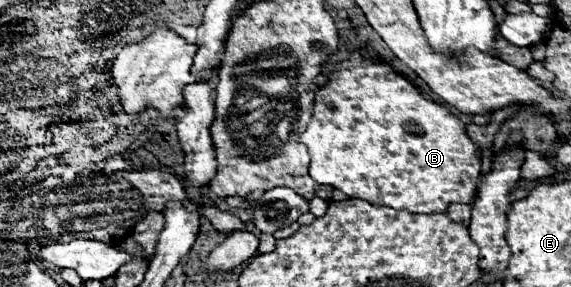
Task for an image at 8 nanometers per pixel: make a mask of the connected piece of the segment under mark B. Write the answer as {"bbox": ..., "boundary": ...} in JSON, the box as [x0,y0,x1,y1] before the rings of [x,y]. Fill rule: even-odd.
{"bbox":[299,54,481,214],"boundary":[[[359,54],[333,68],[329,82],[317,90],[313,118],[299,136],[299,142],[309,148],[309,174],[315,182],[329,184],[349,198],[363,198],[381,206],[423,214],[445,212],[453,202],[471,202],[479,184],[481,162],[477,158],[477,146],[465,134],[465,124],[445,106],[419,94],[393,68]]]}

